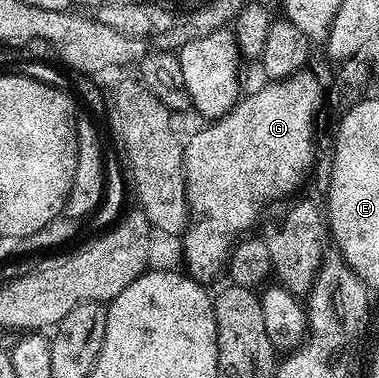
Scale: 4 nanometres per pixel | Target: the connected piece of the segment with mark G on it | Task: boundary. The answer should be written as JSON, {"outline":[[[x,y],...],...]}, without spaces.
{"outline":[[[304,71],[285,81],[268,80],[263,84],[267,85],[261,86],[256,93],[240,96],[226,115],[204,124],[207,126],[186,138],[183,146],[187,201],[191,204],[194,220],[181,238],[188,272],[196,279],[202,278],[202,273],[222,270],[233,248],[233,238],[244,234],[254,223],[264,201],[295,188],[309,177],[317,160],[315,116],[323,105],[322,83],[311,71]]]}

